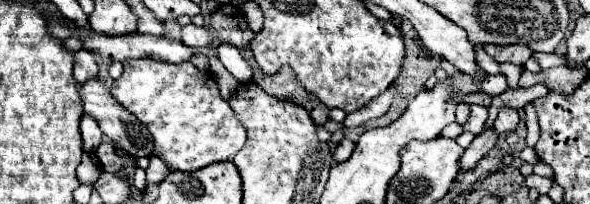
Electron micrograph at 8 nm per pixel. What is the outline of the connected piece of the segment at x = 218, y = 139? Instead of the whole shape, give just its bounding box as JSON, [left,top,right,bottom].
[111,59,247,171]

